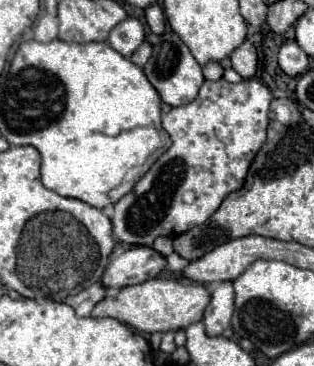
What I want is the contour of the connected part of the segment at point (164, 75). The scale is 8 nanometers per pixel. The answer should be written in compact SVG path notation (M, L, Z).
M165 31L159 37L159 43L153 45L153 55L145 63L143 73L147 75L149 83L157 89L161 99L171 107L181 107L185 103L191 103L197 97L201 83L205 81L201 73L201 65L193 59L189 47L185 47L185 43L181 43L181 39L171 31Z

